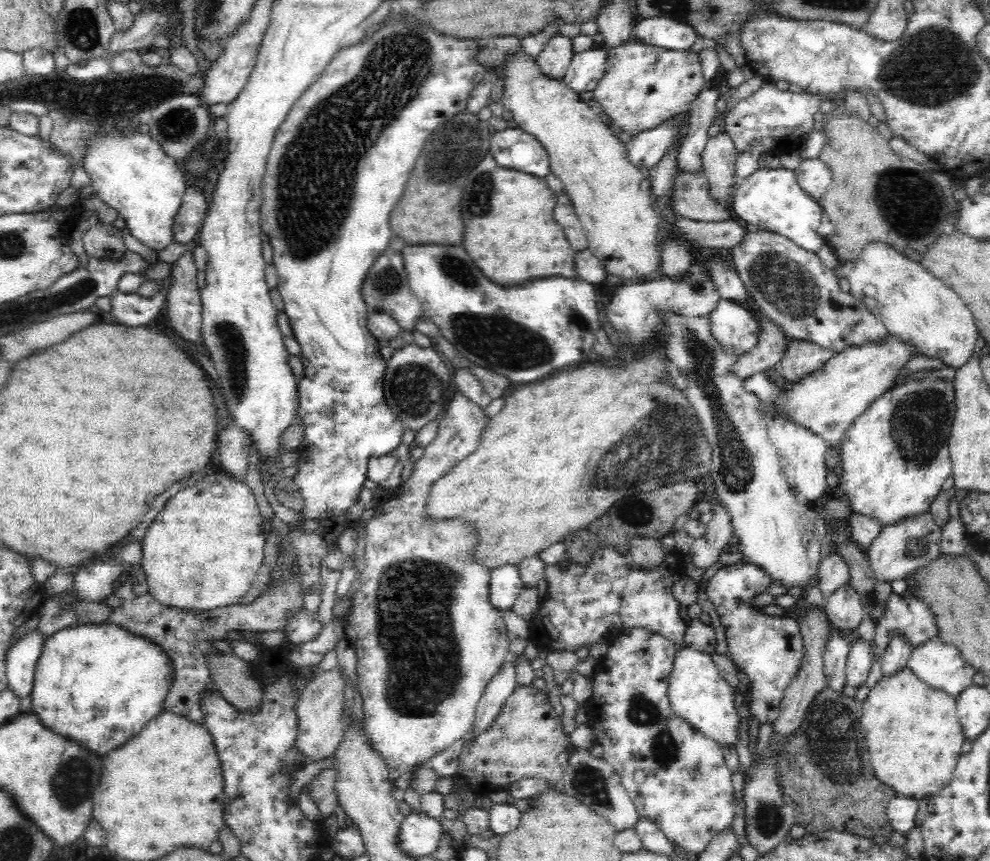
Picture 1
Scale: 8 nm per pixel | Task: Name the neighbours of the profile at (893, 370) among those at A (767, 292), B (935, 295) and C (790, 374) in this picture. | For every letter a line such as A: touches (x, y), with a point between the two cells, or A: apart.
A: touches (863, 343)
B: touches (905, 342)
C: touches (816, 369)

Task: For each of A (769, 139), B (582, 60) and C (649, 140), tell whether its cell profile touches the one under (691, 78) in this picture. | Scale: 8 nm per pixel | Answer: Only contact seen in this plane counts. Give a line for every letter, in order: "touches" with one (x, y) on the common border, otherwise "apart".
A: apart
B: touches (604, 69)
C: touches (661, 122)

